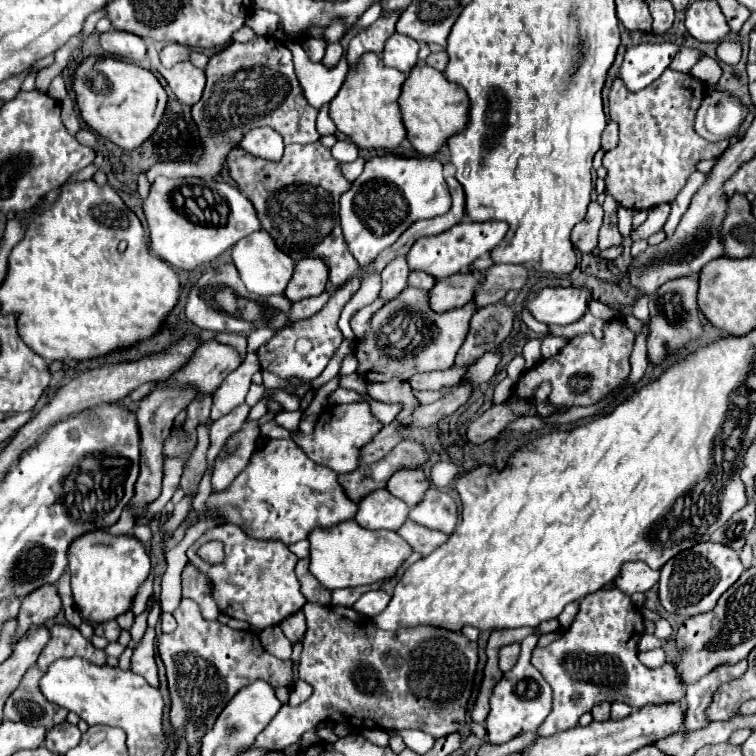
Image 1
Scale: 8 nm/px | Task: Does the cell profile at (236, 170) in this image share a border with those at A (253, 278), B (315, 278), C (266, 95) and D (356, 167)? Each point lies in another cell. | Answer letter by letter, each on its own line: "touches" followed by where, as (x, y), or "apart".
A: touches (275, 241)
B: touches (325, 265)
C: touches (301, 144)
D: touches (343, 174)

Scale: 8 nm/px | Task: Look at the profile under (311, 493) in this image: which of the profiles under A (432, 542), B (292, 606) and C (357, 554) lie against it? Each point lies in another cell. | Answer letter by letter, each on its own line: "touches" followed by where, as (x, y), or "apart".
A: apart
B: touches (254, 537)
C: touches (328, 527)

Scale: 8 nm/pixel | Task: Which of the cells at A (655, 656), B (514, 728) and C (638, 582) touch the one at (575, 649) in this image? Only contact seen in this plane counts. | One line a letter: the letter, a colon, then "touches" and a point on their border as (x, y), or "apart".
A: touches (646, 665)
B: touches (546, 682)
C: touches (623, 592)

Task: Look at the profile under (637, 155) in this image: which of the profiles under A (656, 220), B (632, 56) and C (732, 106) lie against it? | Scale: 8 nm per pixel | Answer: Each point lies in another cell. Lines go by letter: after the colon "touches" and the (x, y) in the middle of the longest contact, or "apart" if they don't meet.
A: touches (658, 204)
B: touches (642, 87)
C: touches (697, 131)

